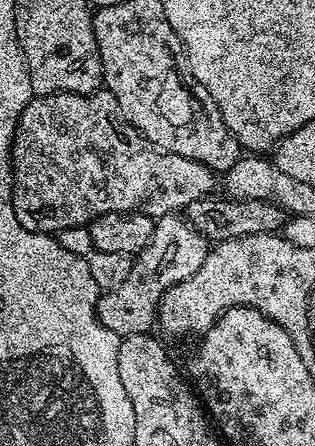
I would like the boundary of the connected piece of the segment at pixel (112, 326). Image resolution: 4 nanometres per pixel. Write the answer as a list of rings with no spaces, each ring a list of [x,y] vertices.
[[[173,212],[163,214],[156,219],[154,236],[150,244],[141,254],[132,258],[132,271],[118,288],[101,293],[96,302],[98,320],[110,332],[118,335],[146,334],[158,322],[160,301],[164,293],[174,284],[184,282],[198,268],[202,268],[202,260],[206,260],[210,249],[208,239],[202,237],[193,226],[188,224],[187,217]]]

